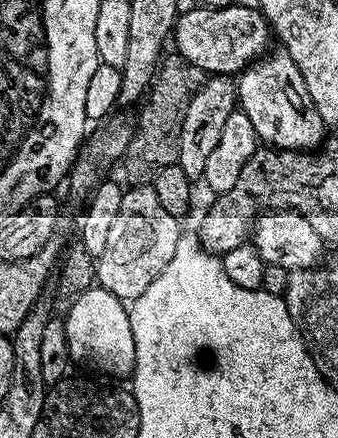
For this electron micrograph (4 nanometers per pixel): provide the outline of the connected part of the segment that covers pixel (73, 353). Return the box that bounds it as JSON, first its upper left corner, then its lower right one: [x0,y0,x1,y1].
[63,286,135,377]

